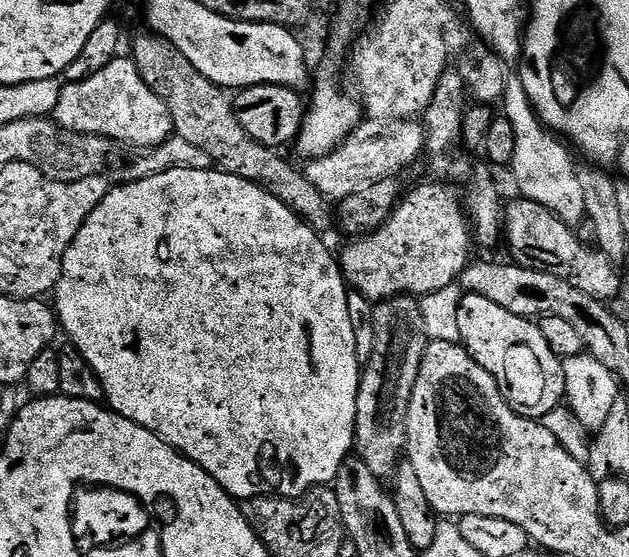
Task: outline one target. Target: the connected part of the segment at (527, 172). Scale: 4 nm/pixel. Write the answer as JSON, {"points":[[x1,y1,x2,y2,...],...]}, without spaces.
{"points":[[510,74,503,100,504,107,504,118,509,119,511,125,515,125,515,157,511,172,513,171,513,179,521,190,518,192,524,198,543,205,543,209,551,209,555,217,575,229,586,219,583,188,579,185,577,176,578,164,573,163,572,157,569,156,570,148,542,123,527,97,527,89,523,89,520,74]]}

